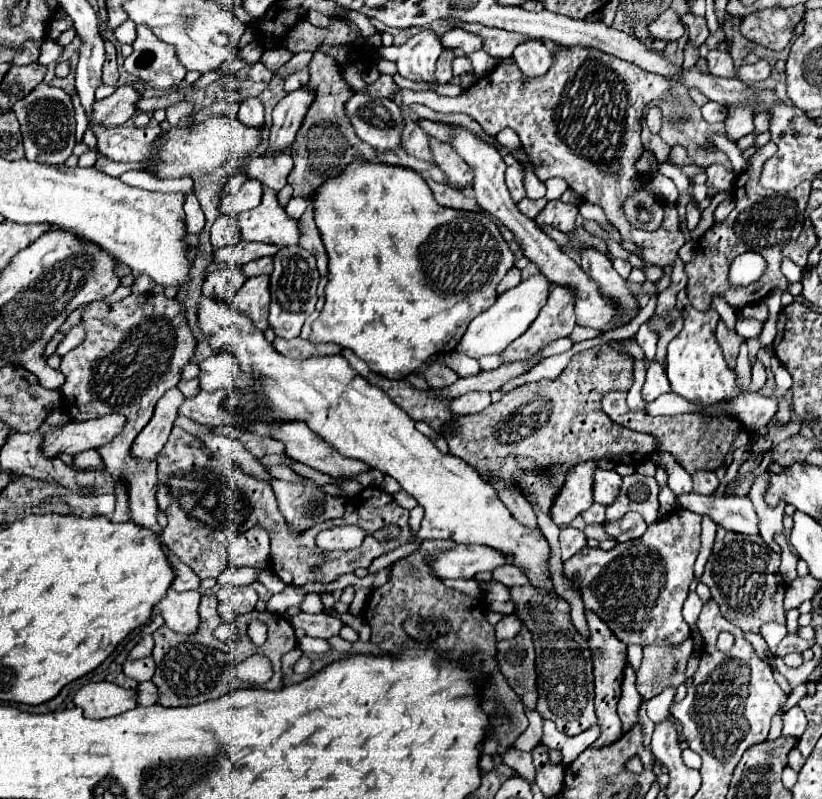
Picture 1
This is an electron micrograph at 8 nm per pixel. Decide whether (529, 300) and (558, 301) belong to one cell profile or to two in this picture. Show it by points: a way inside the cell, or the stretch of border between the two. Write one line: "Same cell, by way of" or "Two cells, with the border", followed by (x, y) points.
Two cells, with the border (500, 355), (517, 337), (523, 335), (531, 326), (531, 323), (539, 316), (541, 309), (547, 304), (550, 295), (550, 284)

